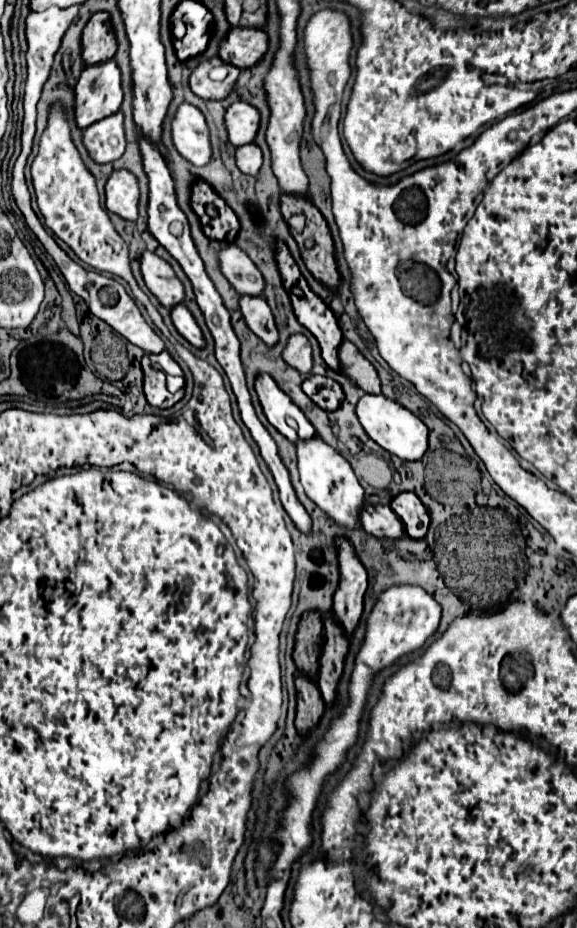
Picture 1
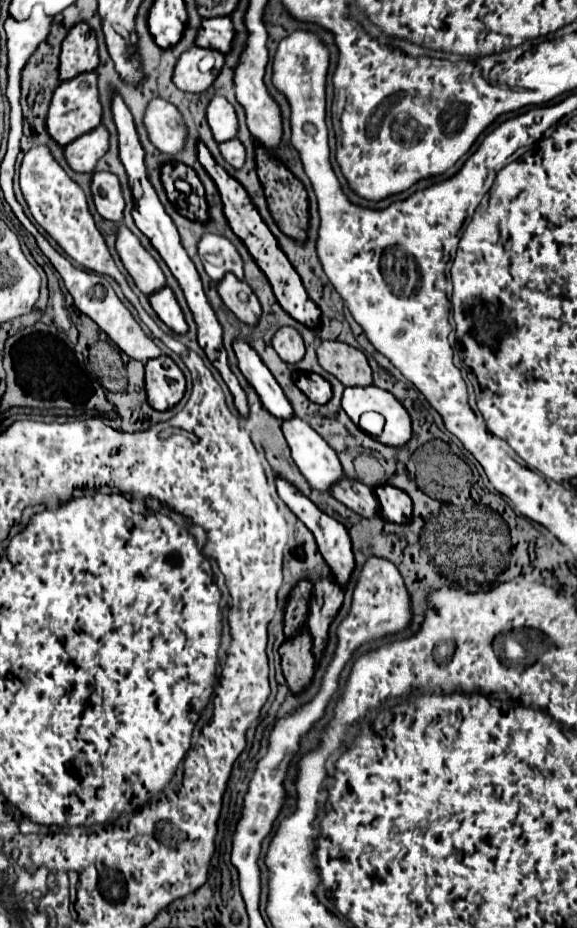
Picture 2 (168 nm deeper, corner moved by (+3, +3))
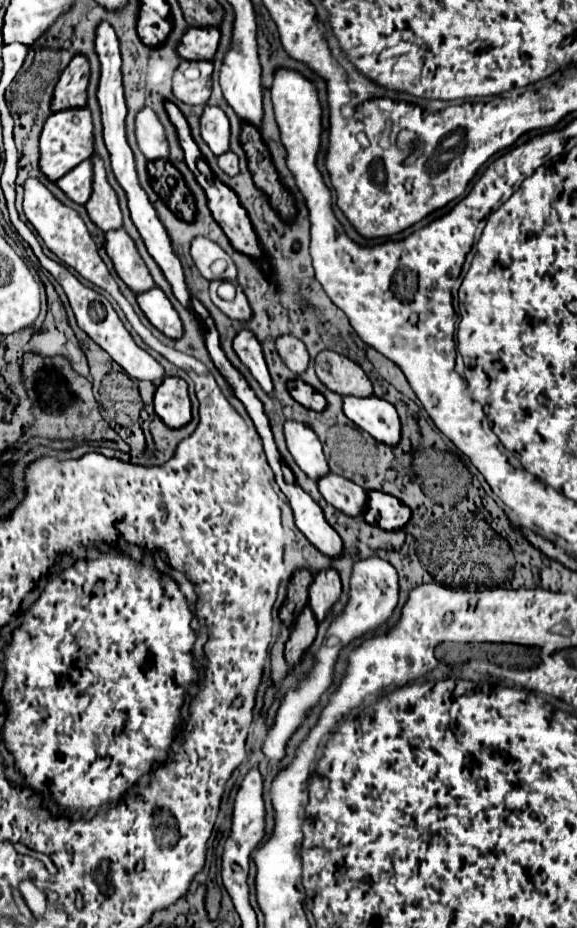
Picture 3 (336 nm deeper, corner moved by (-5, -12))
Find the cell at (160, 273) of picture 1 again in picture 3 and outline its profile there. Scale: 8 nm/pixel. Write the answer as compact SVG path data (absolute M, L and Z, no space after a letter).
M123 228L105 232L105 250L115 266L117 276L133 292L145 292L155 286L145 262L141 260L139 252L135 248L135 242Z

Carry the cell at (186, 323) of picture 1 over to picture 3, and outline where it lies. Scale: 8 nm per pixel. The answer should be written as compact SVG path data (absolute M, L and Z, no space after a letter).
M151 288L147 292L137 294L137 304L143 310L143 314L147 316L147 320L159 332L163 332L169 338L181 338L183 336L183 326L181 326L179 316L173 310L167 296L159 288Z

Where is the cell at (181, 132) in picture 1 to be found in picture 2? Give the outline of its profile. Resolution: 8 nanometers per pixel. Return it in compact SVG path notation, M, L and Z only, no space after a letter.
M157 97L149 103L147 113L145 113L145 127L149 131L149 139L151 143L167 155L177 155L185 149L185 141L187 141L187 127L183 121L181 111Z

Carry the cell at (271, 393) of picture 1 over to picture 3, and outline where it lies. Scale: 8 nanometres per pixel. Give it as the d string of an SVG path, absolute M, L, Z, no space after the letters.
M251 330L237 332L237 336L233 338L233 350L241 358L241 362L251 370L251 374L261 384L261 388L265 392L271 392L273 384L271 384L271 376L267 372L267 364L265 364L263 350L257 336Z

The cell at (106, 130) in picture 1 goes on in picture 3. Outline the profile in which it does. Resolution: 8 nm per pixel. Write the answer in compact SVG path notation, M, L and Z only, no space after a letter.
M81 162L55 184L65 192L69 200L73 200L75 204L85 204L91 196L91 162Z

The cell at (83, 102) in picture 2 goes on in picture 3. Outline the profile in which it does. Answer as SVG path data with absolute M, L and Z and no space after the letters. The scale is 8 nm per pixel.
M71 108L63 112L55 112L45 120L41 138L39 138L39 150L41 150L41 160L39 160L39 170L51 180L59 180L65 176L69 170L73 170L79 162L91 156L93 152L93 124L91 124L91 114L87 108Z

